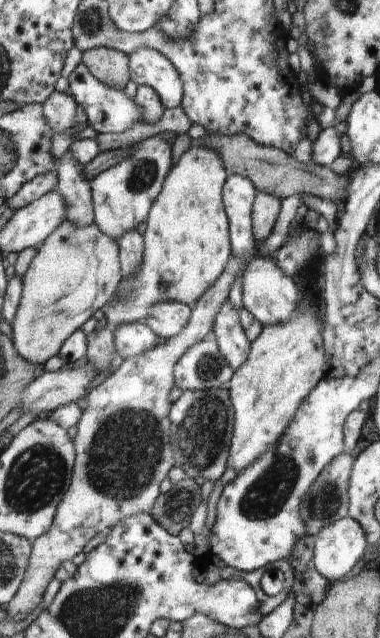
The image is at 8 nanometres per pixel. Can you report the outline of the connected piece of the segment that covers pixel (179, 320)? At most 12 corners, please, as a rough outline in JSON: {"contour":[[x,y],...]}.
{"contour":[[158,302],[143,321],[160,338],[189,324],[193,309],[182,302]]}

